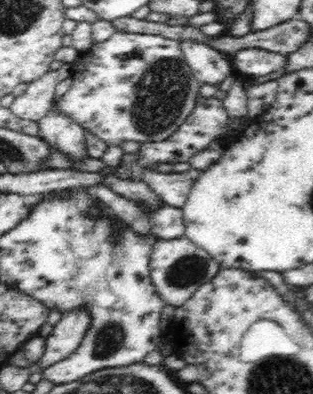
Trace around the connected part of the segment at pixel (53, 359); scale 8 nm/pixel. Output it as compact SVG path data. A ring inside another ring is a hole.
M84 310L65 312L56 323L52 332L45 337L46 348L38 361L29 360L30 368L42 370L68 358L82 342L82 338L89 332L92 317Z

